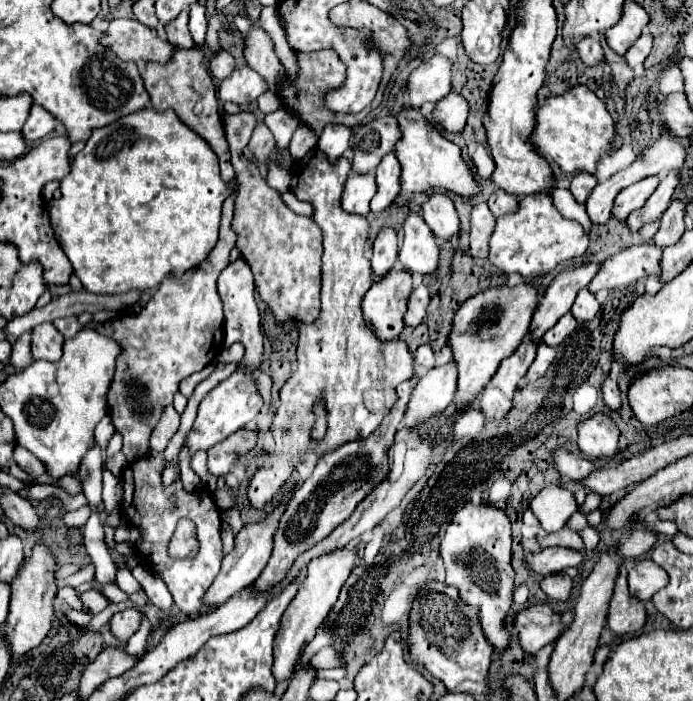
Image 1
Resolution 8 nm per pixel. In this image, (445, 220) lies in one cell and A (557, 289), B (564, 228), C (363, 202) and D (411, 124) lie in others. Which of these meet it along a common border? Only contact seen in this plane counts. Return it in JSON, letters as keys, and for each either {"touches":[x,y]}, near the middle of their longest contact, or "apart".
{"A":"apart","B":"apart","C":"apart","D":{"touches":[437,191]}}

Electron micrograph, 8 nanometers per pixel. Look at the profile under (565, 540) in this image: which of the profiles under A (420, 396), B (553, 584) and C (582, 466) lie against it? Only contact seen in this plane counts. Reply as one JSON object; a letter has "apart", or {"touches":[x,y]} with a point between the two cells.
{"A":"apart","B":"apart","C":"apart"}

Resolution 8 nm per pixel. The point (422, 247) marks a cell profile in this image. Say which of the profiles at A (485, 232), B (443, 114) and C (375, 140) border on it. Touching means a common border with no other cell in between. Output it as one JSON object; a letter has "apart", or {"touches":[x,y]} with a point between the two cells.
{"A":"apart","B":"apart","C":"apart"}

